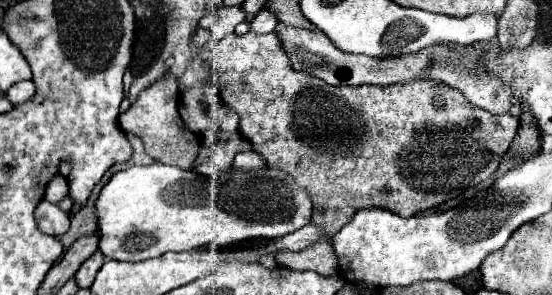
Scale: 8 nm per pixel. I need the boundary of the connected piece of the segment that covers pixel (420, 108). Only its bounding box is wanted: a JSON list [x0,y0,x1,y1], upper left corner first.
[204,30,520,276]

